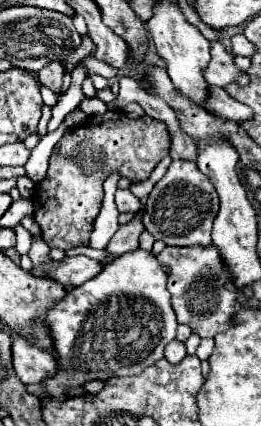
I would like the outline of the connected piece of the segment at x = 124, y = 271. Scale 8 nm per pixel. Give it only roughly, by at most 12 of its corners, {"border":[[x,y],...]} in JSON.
{"border":[[123,253],[49,311],[51,399],[175,339],[167,273]]}

